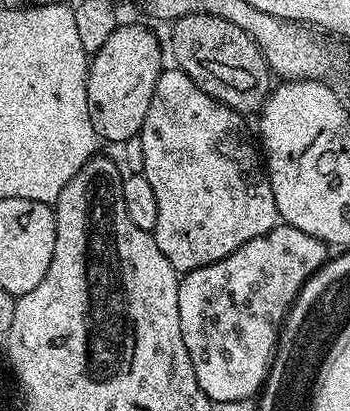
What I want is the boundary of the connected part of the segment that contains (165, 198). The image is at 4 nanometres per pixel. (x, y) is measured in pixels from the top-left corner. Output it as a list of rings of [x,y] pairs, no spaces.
[[[176,68],[162,69],[155,84],[155,92],[151,96],[151,104],[147,108],[147,116],[141,125],[139,137],[142,142],[142,171],[147,184],[151,184],[152,190],[155,191],[155,205],[159,208],[159,214],[155,216],[155,228],[151,233],[153,239],[157,241],[159,252],[163,252],[163,256],[167,256],[167,260],[178,272],[188,272],[195,268],[203,268],[207,264],[215,264],[229,256],[235,248],[242,246],[247,240],[253,240],[255,236],[263,236],[268,230],[278,225],[279,215],[275,196],[271,192],[271,184],[263,165],[262,155],[259,153],[254,139],[253,142],[249,139],[249,134],[245,131],[245,126],[241,122],[244,122],[242,115],[231,108],[227,108],[222,102],[216,102],[211,96],[207,96],[207,92],[198,88],[184,72]]]

